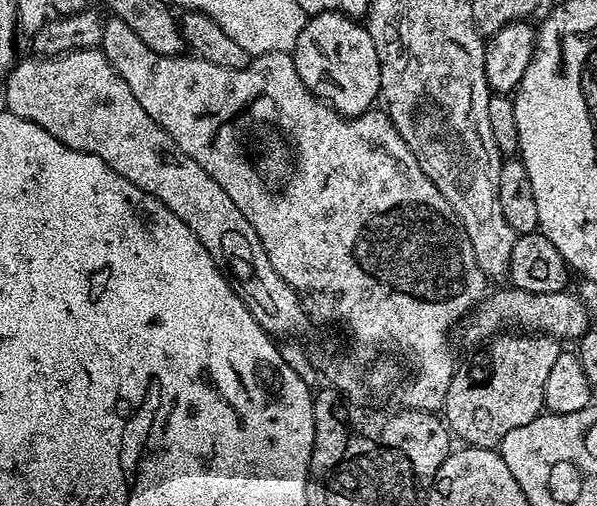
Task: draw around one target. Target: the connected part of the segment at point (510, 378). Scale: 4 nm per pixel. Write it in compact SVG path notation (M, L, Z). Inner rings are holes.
M501 333L493 340L489 369L485 375L475 373L469 363L460 362L449 381L449 393L443 402L442 414L454 438L468 447L498 448L505 433L529 425L544 414L545 381L557 362L560 340L538 333Z

